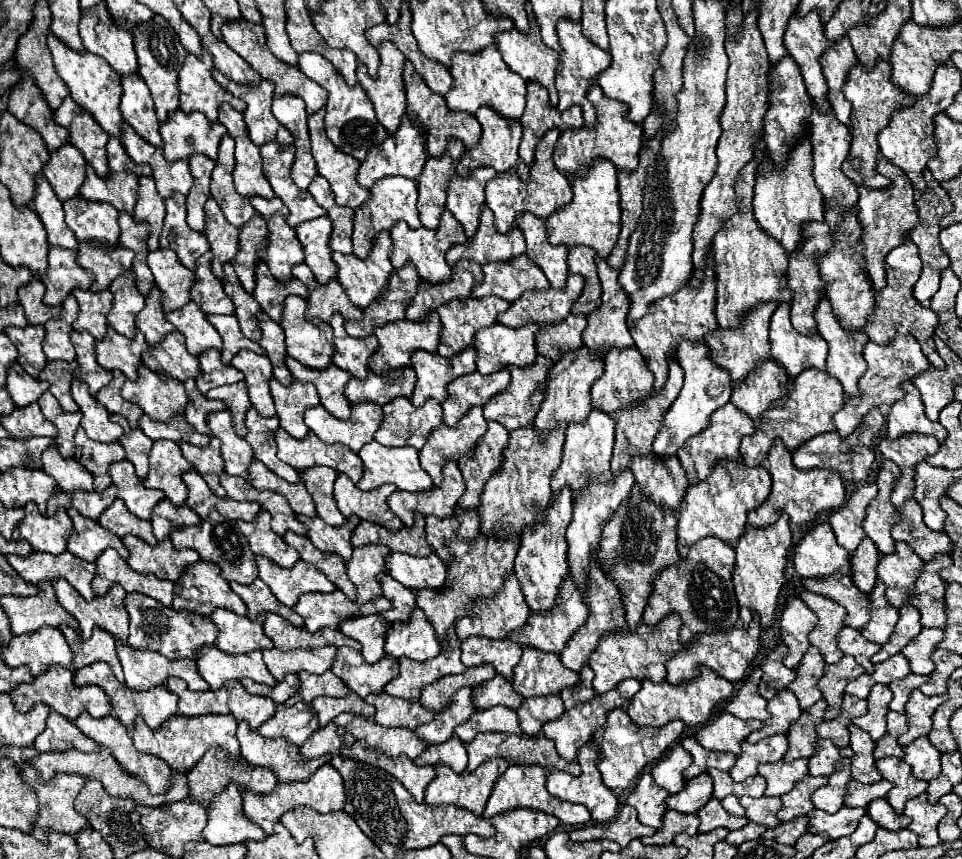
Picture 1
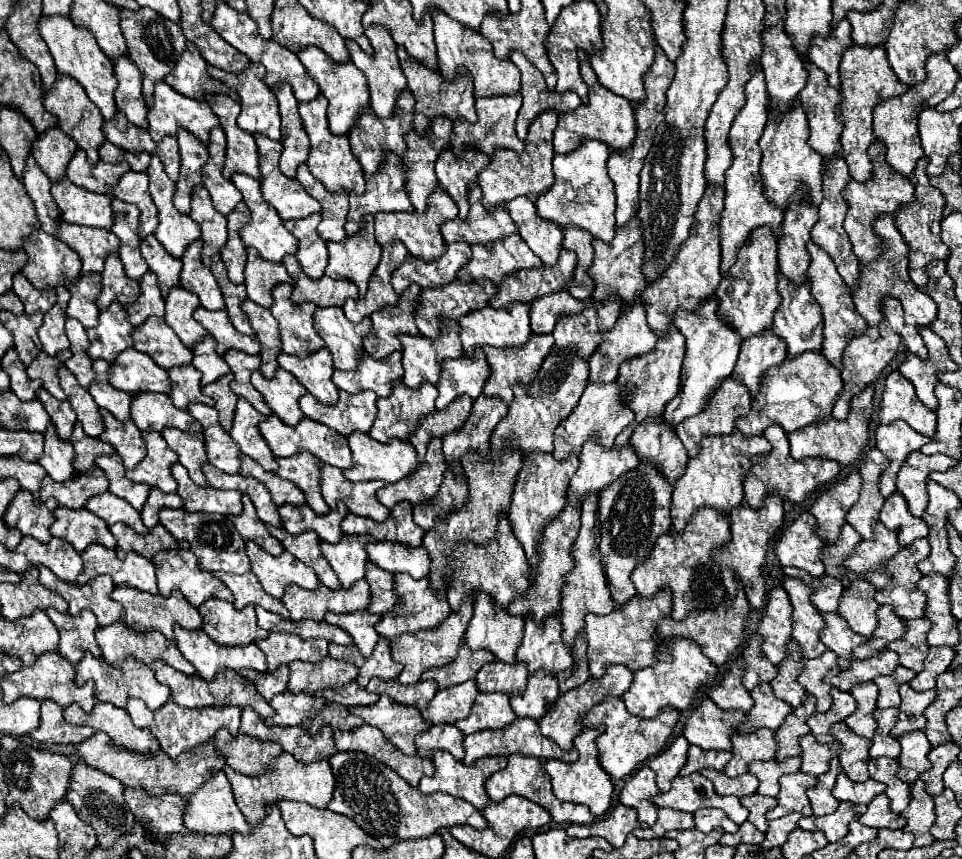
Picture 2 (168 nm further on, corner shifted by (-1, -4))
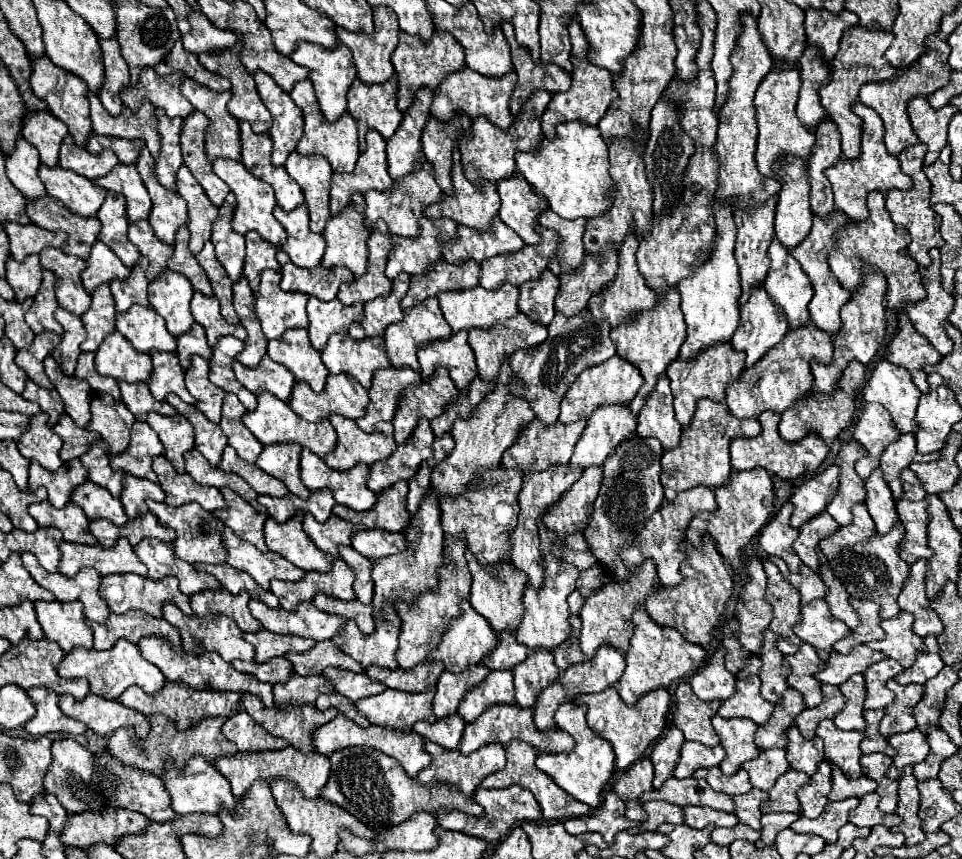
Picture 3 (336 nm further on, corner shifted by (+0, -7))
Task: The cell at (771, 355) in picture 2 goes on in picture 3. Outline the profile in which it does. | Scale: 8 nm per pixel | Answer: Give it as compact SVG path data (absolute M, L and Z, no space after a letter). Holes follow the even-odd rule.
M756 286L748 298L746 304L740 306L740 324L738 330L732 336L732 346L734 350L744 350L746 352L746 366L752 366L766 354L766 350L774 348L784 334L788 332L788 320L784 316L784 310L780 310L774 300L768 296L768 292L762 286Z

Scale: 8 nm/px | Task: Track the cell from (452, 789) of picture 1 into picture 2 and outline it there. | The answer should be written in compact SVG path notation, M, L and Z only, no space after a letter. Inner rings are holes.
M435 753L433 757L433 765L435 765L435 775L433 777L423 777L421 783L419 783L419 789L429 795L429 793L435 793L435 791L441 791L441 793L447 793L447 795L453 795L453 797L459 797L459 799L465 799L469 801L471 805L475 805L479 811L483 811L487 805L489 805L489 795L485 791L485 781L505 769L507 765L507 757L491 757L491 759L479 759L479 763L473 763L471 767L463 765L461 761L455 761L451 757L451 753Z

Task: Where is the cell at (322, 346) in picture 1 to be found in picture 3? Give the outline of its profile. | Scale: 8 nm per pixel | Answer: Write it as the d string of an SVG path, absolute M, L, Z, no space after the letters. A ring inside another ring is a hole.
M262 270L260 286L254 292L254 314L260 320L266 338L280 338L288 328L306 328L308 294L284 292L280 286L280 272Z

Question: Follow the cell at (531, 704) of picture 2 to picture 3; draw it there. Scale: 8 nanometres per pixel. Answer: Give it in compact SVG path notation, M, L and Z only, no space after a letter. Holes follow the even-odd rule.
M538 648L532 650L528 654L528 658L524 662L520 662L518 666L514 666L514 686L516 686L516 704L522 708L532 708L538 696L538 690L542 690L542 686L546 686L546 682L550 682L550 678L558 676L558 666L554 664L554 656L550 650L546 648Z

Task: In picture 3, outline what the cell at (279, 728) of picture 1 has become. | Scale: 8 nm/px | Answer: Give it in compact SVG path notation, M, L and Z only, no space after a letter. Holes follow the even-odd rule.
M292 672L292 676L284 684L274 686L274 702L280 708L298 706L298 704L314 704L318 694L334 692L334 686L326 680L324 674L316 676L300 676Z

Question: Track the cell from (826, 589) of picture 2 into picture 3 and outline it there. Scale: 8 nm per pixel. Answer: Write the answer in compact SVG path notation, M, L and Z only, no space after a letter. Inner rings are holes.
M770 556L768 560L774 562L774 564L780 568L784 580L786 580L788 584L792 584L792 586L800 592L802 604L806 604L806 602L810 602L810 600L814 600L814 598L824 598L824 596L826 596L826 586L824 586L824 582L822 582L820 576L818 576L814 570L810 570L808 566L802 564L802 566L800 566L800 572L794 574L794 572L788 570L786 562L782 562L780 558Z

